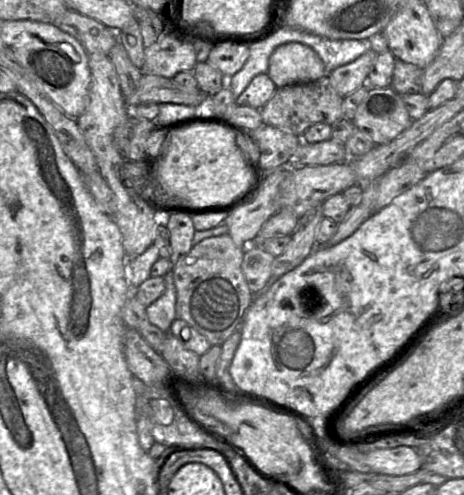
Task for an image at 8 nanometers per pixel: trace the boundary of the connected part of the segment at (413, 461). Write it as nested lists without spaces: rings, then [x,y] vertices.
[[[409,446],[370,451],[365,454],[365,462],[371,472],[390,476],[412,474],[422,467],[416,449]]]

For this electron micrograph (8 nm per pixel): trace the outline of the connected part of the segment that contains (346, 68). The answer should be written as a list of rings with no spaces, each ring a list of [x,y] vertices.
[[[368,49],[353,62],[340,66],[329,73],[331,83],[338,94],[346,97],[362,85],[367,85],[367,78],[375,55],[377,53]]]

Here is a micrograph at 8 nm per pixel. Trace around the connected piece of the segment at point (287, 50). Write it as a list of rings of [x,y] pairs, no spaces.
[[[296,42],[279,45],[273,51],[266,74],[277,88],[309,83],[328,75],[318,54]]]

